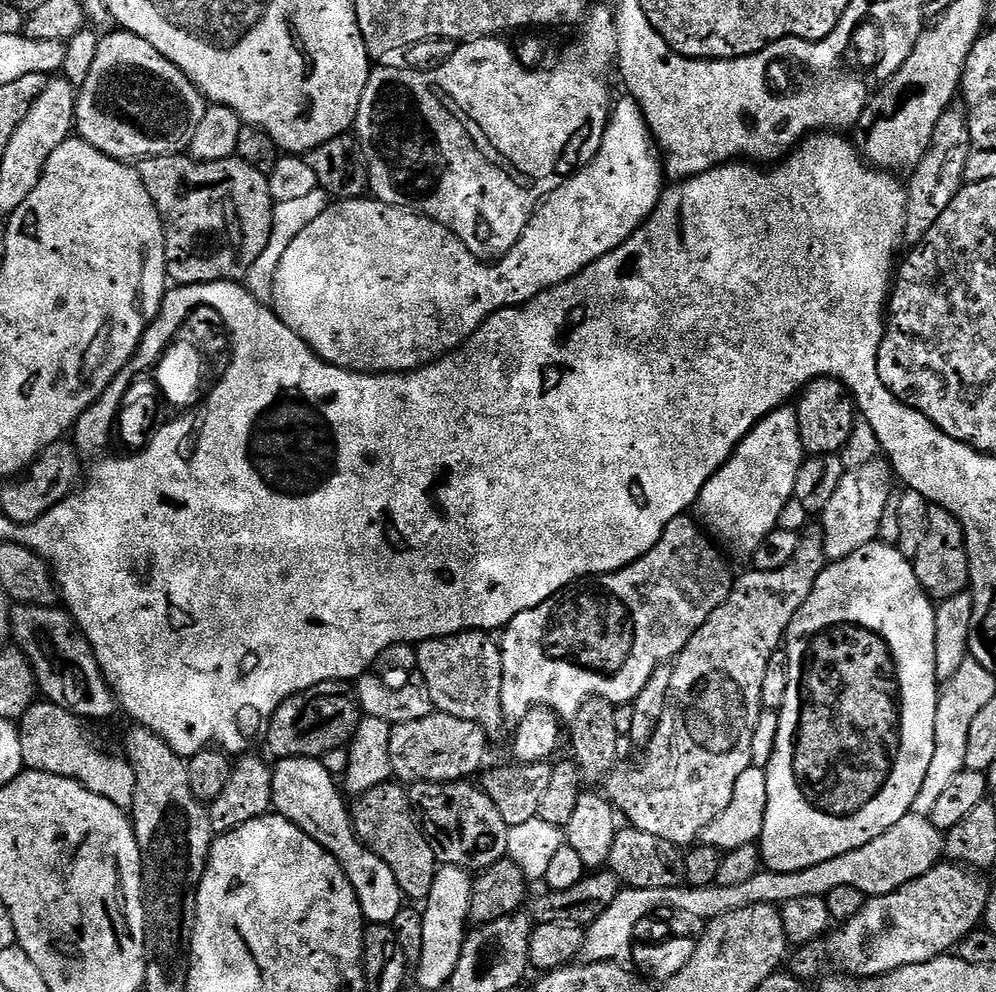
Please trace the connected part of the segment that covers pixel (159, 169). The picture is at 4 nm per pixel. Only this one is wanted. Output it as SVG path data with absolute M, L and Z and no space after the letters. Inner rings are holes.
M188 154L147 156L139 161L138 171L164 223L168 280L176 286L209 284L219 280L243 281L258 254L266 250L266 242L270 242L274 201L267 175L254 170L250 162L242 162L237 155L218 162L194 160Z

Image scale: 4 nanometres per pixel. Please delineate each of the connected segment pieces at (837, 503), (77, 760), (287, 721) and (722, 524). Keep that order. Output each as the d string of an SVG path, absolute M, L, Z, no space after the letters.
M877 458L866 466L849 468L845 471L842 482L838 482L838 491L830 497L829 504L824 507L823 512L819 513L818 516L818 520L820 520L818 527L824 541L824 554L829 561L846 558L850 554L854 554L854 550L873 543L879 537L882 518L889 515L890 512L888 495L892 492L892 480L894 481L892 466L884 458Z
M37 702L26 710L18 722L22 742L22 762L30 772L45 772L55 776L68 776L77 780L82 787L114 802L114 806L131 809L136 793L136 775L131 760L123 755L111 756L103 752L88 737L85 721L79 716L62 710L62 706L47 702Z
M343 680L322 682L318 686L310 686L310 690L302 690L286 698L286 702L278 706L268 727L266 741L268 740L268 748L276 758L323 758L330 754L330 750L351 744L352 735L358 730L361 719L356 689L351 683Z
M795 407L774 409L751 428L730 459L702 486L694 505L695 519L713 541L744 558L751 557L762 538L779 525L786 502L794 497L794 482L805 459Z

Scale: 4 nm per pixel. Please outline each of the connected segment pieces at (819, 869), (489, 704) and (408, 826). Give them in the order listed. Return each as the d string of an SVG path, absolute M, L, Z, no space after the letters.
M909 814L902 822L894 822L886 834L878 834L874 842L866 842L866 846L858 846L858 850L850 850L846 854L838 854L838 858L830 858L830 862L818 862L818 866L810 866L806 870L793 872L770 872L762 870L754 874L747 882L735 886L681 886L679 888L663 888L662 890L646 890L645 888L621 887L618 898L598 914L593 924L587 925L584 941L580 943L579 959L586 964L597 964L607 960L615 961L620 948L627 949L633 943L634 926L642 922L642 918L659 913L660 908L673 908L676 912L685 912L699 922L707 922L722 914L730 914L730 910L742 910L746 906L762 906L763 904L785 904L790 898L810 898L811 896L828 896L830 890L837 886L855 886L862 894L881 896L890 894L906 882L914 882L922 874L941 863L944 856L945 833L939 832L927 816Z
M484 630L455 632L452 636L439 636L433 640L421 640L415 645L416 667L430 690L432 707L454 718L466 718L489 734L502 728L500 714L500 645L491 640Z
M389 782L374 786L374 790L366 790L355 797L356 805L351 805L352 825L357 838L364 843L370 851L378 854L382 862L390 870L394 870L394 882L402 890L402 894L409 901L423 902L430 894L430 886L434 886L434 878L438 871L438 861L430 842L420 828L420 822L412 812L408 801L408 788L400 782Z

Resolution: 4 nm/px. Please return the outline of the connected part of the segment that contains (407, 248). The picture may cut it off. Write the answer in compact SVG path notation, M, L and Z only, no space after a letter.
M624 94L621 100L619 97L615 101L614 107L611 109L598 154L594 154L594 158L589 164L585 164L564 185L548 195L548 199L532 215L532 221L526 226L522 238L518 238L514 247L499 260L492 263L479 260L474 254L470 254L470 250L466 250L464 243L449 228L434 222L429 216L421 216L420 213L407 208L395 208L393 204L383 204L381 200L375 198L337 199L335 202L329 203L328 209L322 214L318 214L318 218L314 218L314 222L310 222L310 226L306 226L306 230L302 230L302 234L298 234L298 238L294 238L294 242L290 242L290 246L286 246L286 254L282 254L282 262L278 262L278 275L274 277L271 307L278 314L278 318L282 318L282 322L286 322L286 326L290 326L290 330L294 330L294 334L298 334L298 338L302 338L328 364L339 368L349 368L352 372L412 372L415 368L430 364L442 356L455 352L461 344L467 342L482 326L484 319L493 312L503 308L513 308L516 304L525 304L527 300L532 300L538 294L545 292L547 288L553 288L566 282L598 258L610 254L610 250L622 246L622 242L626 242L626 238L630 238L630 234L634 234L634 230L641 228L650 213L656 208L656 204L660 201L660 194L665 187L666 173L660 148L656 145L655 138L652 137L652 131L638 102L631 94Z

